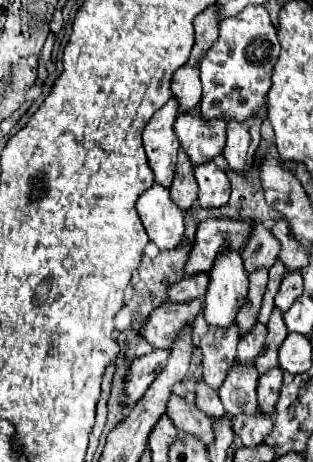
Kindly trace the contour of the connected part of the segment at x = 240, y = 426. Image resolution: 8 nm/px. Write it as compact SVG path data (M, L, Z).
M259 412L259 414L241 414L233 418L233 432L241 446L257 446L273 428L273 416Z

